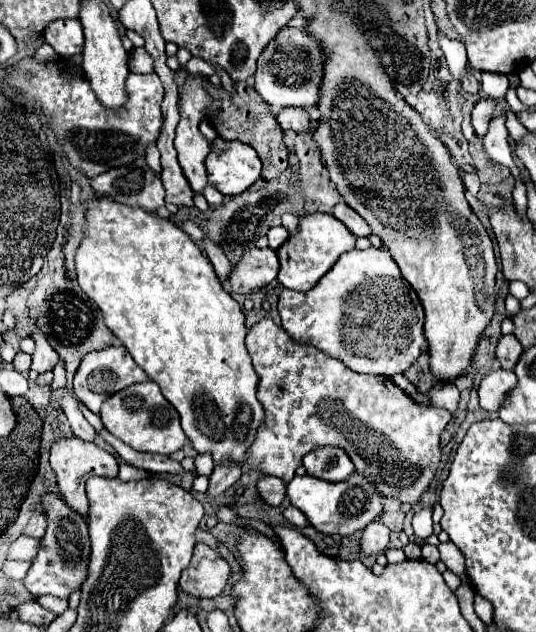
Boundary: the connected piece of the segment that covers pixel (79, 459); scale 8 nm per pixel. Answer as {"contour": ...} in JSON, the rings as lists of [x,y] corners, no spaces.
{"contour":[[[77,437],[71,439],[59,439],[53,447],[51,447],[51,467],[57,473],[57,483],[59,483],[59,491],[61,497],[65,499],[65,503],[69,507],[73,507],[73,511],[79,511],[79,515],[83,515],[87,519],[87,511],[89,511],[89,503],[87,503],[87,493],[85,493],[85,483],[89,477],[117,477],[119,475],[119,463],[117,459],[99,449],[95,443],[89,441],[81,441]]]}

